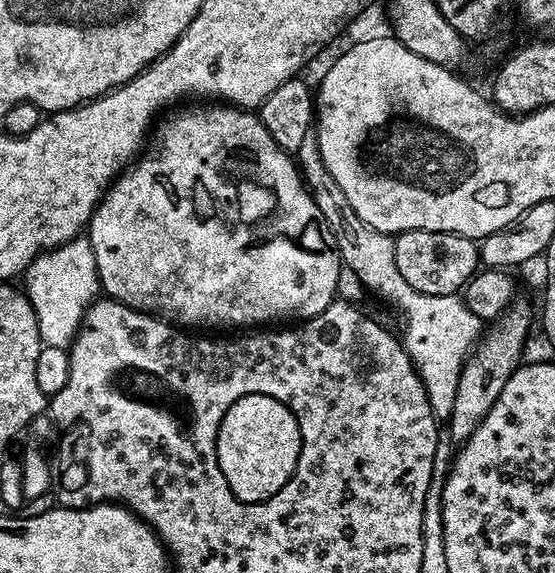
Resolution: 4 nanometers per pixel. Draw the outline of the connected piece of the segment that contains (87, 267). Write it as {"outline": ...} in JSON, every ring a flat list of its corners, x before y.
{"outline":[[75,238,62,247,37,256,35,262,26,269,23,282,24,293,35,309,42,344,66,349,72,347,73,338,81,330,81,323,89,312,89,306,99,295,95,253,88,238]]}

